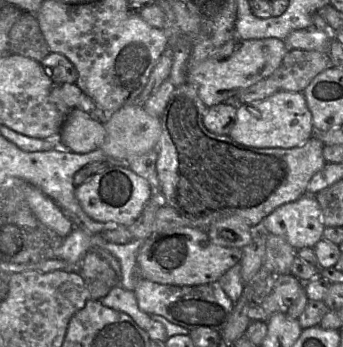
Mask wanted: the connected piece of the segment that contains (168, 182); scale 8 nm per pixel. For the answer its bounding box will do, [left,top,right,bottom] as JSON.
[156,81,327,231]

